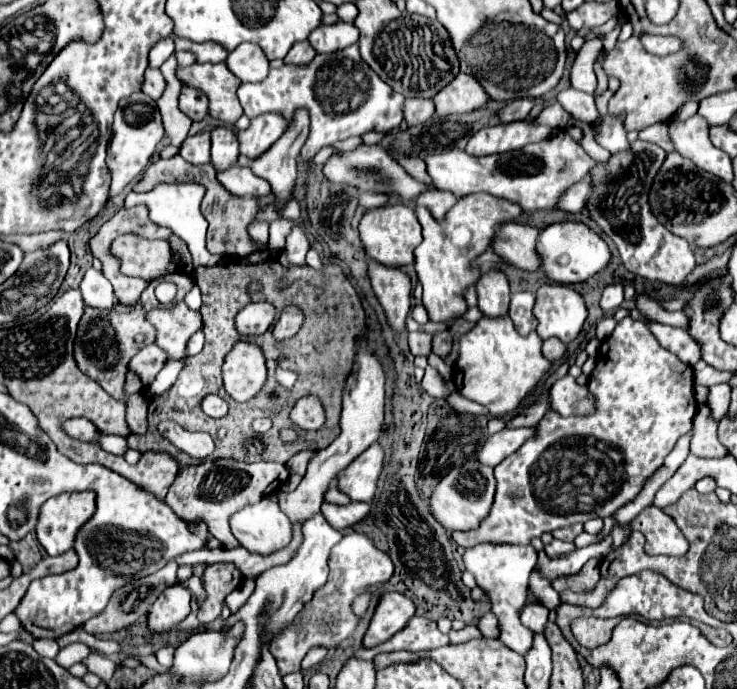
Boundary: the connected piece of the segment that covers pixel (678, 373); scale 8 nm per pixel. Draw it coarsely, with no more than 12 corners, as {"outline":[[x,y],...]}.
{"outline":[[622,319],[586,385],[494,469],[456,545],[610,517],[696,413],[692,367]]}

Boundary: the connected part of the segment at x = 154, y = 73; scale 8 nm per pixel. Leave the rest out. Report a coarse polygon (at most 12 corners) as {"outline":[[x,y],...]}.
{"outline":[[146,69],[142,91],[156,101],[166,83],[160,69]]}

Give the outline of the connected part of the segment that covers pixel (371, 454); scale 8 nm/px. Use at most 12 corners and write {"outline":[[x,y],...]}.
{"outline":[[370,445],[336,487],[350,501],[370,501],[384,459]]}

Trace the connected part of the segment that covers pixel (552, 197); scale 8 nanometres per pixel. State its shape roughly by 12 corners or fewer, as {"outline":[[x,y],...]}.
{"outline":[[562,131],[502,155],[428,155],[436,187],[554,209],[596,161]]}

